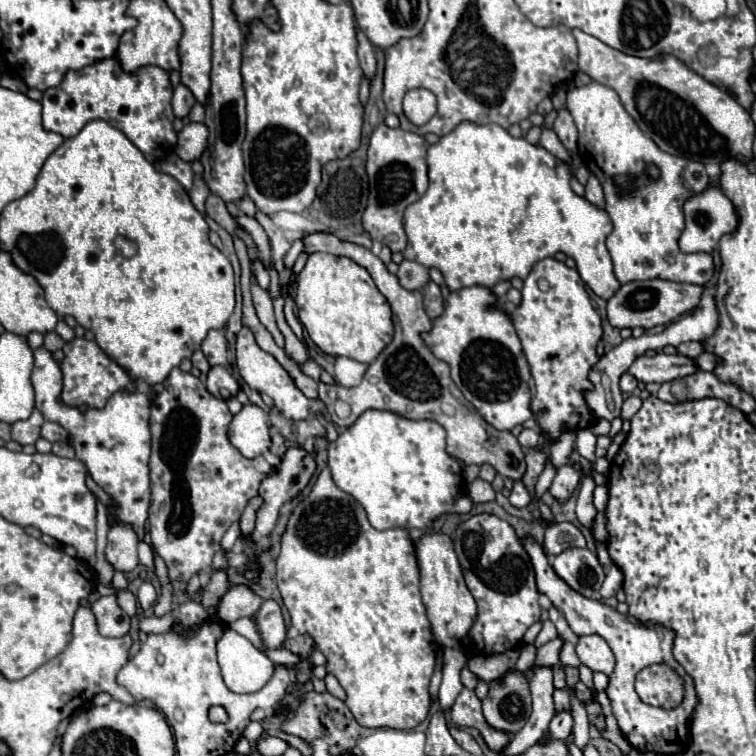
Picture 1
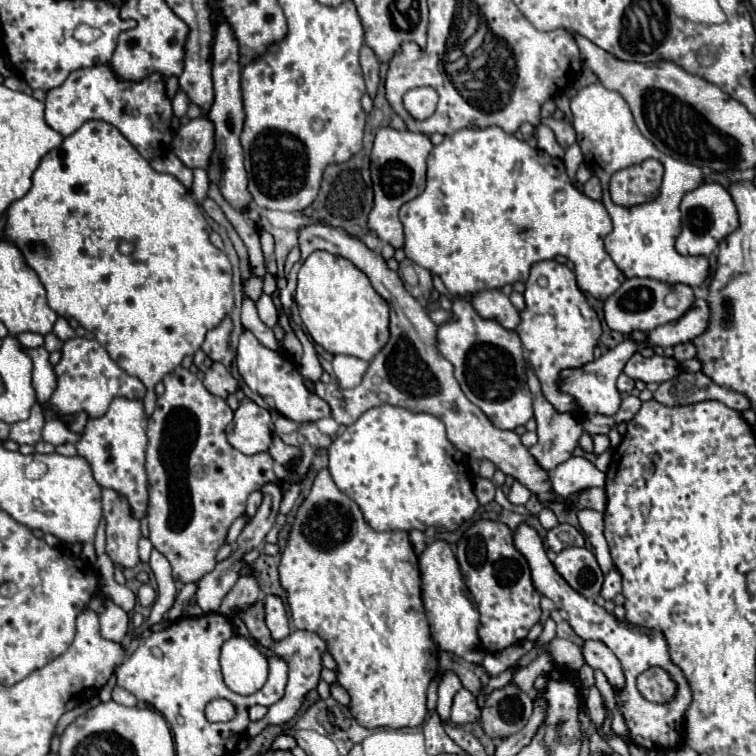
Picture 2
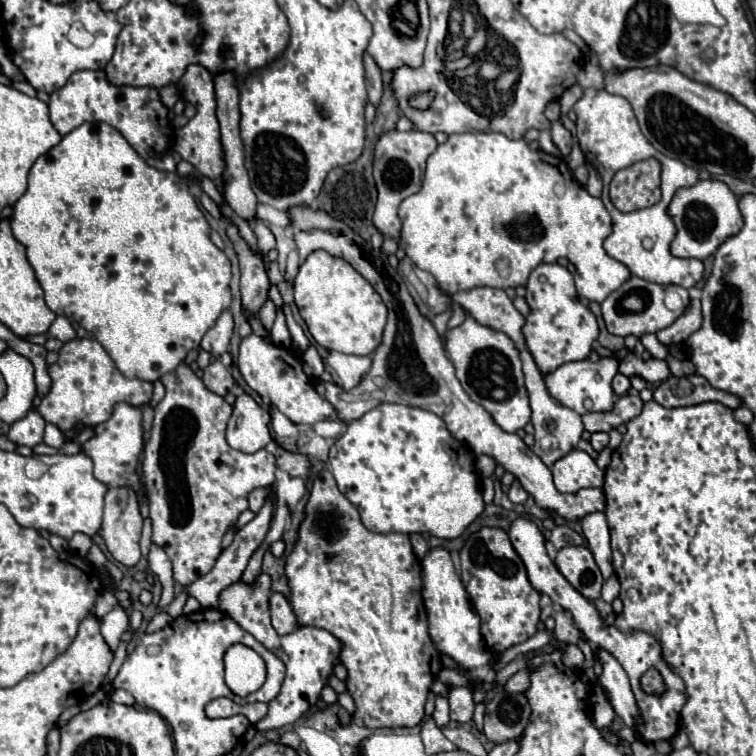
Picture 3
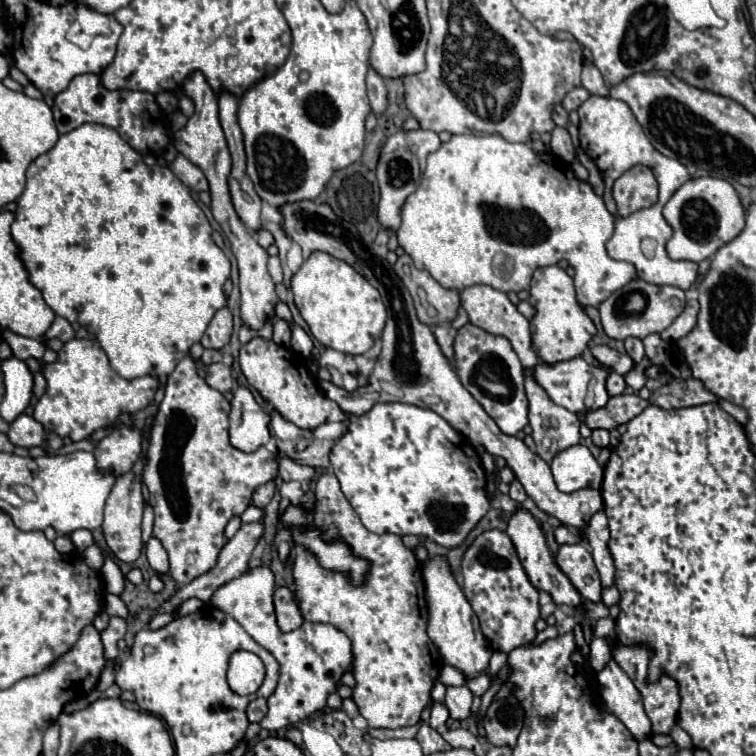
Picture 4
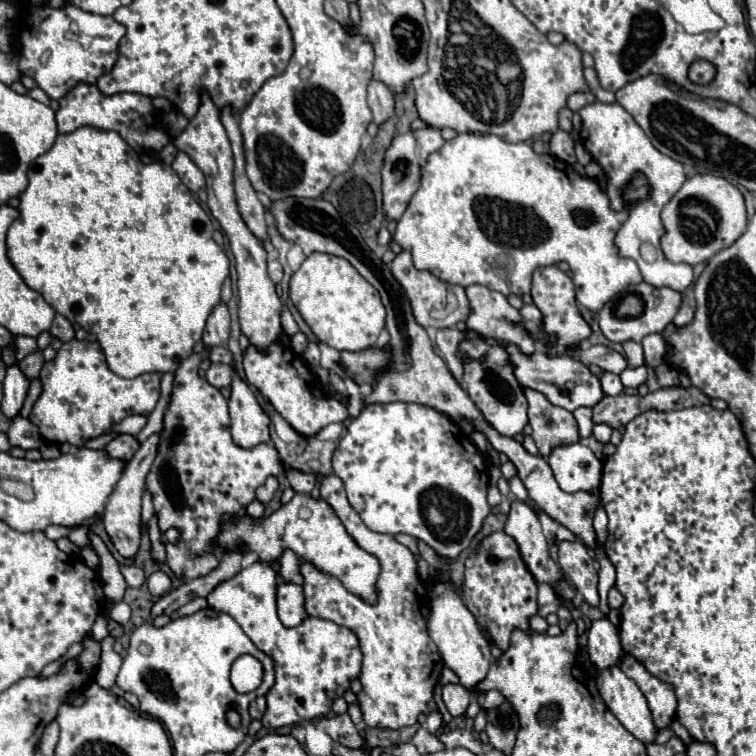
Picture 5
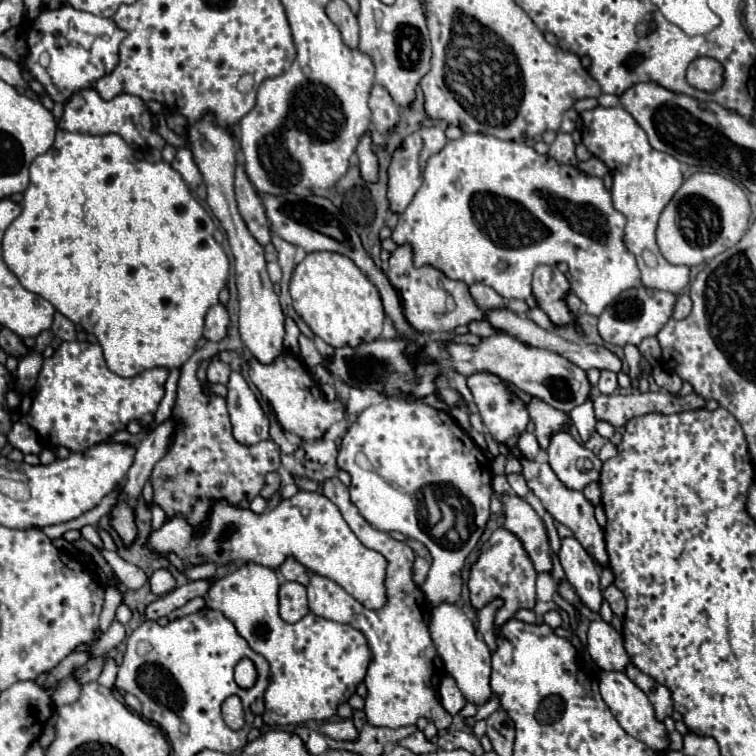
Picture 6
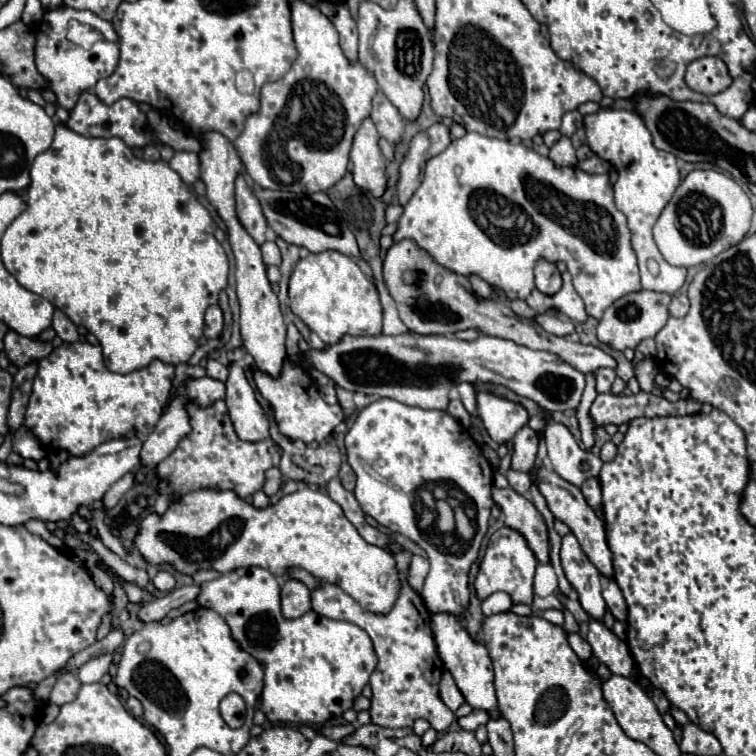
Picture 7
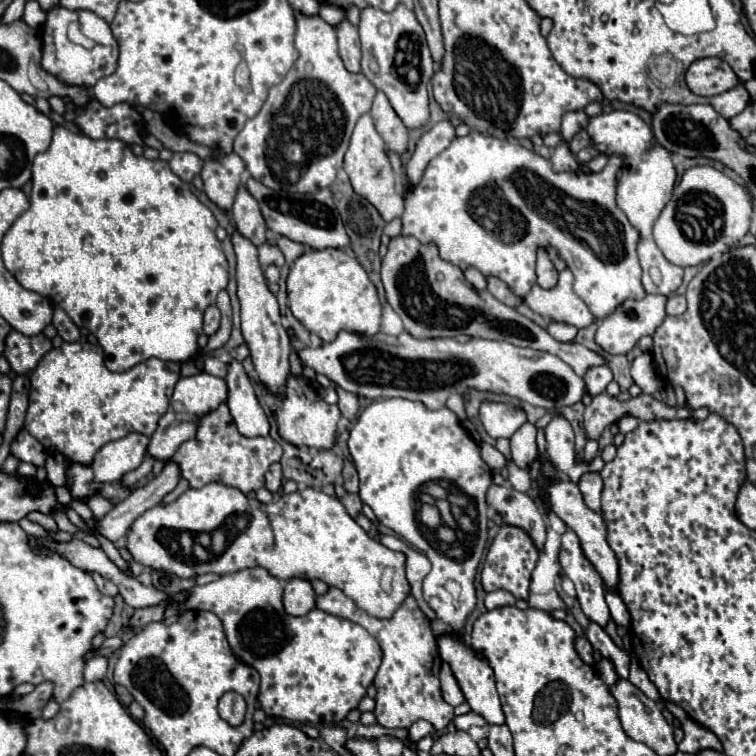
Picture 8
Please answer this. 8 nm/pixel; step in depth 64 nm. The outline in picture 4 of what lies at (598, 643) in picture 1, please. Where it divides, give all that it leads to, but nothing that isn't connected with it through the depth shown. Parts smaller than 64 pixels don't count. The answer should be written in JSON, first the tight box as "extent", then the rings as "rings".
{"extent":[598,660,650,740],"rings":[[[610,660],[602,672],[598,672],[598,690],[606,708],[620,718],[620,722],[632,732],[636,740],[650,738],[650,720],[646,716],[642,696],[636,690],[628,674]]]}

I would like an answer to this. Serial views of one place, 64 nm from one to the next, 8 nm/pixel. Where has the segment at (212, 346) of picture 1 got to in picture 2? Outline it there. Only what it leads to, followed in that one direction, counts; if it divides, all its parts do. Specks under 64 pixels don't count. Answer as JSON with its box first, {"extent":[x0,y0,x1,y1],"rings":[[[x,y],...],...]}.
{"extent":[202,316,232,362],"rings":[[[226,316],[216,328],[212,328],[206,334],[206,340],[202,344],[202,350],[214,360],[220,362],[224,358],[224,354],[228,352],[228,342],[230,342],[230,332],[232,332],[232,320],[230,316]]]}

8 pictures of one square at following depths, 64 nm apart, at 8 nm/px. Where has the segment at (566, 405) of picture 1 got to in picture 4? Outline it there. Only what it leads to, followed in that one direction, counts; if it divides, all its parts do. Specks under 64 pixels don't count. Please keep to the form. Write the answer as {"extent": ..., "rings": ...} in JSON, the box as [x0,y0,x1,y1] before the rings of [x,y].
{"extent":[530,266,596,364],"rings":[[[546,266],[534,272],[530,284],[530,304],[536,308],[536,316],[532,318],[536,324],[532,342],[534,348],[538,348],[538,358],[542,362],[554,364],[560,360],[570,360],[588,348],[588,342],[596,334],[596,328],[576,300],[572,278],[560,266]]]}

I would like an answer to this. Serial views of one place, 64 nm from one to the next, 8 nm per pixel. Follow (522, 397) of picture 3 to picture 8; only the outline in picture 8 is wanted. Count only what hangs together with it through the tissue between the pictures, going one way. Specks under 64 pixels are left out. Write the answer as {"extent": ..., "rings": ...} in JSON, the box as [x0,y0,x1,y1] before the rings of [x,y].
{"extent":[480,402,526,438],"rings":[[[484,402],[480,406],[480,420],[492,438],[510,438],[526,422],[526,414],[510,404]]]}

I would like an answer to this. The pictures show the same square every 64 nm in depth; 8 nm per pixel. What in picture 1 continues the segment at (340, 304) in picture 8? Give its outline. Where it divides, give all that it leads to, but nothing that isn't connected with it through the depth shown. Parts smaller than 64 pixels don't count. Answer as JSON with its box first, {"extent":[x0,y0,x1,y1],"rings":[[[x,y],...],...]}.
{"extent":[296,252,394,364],"rings":[[[314,252],[308,256],[296,284],[298,318],[322,352],[370,364],[390,344],[394,334],[390,304],[374,286],[370,274],[350,258]]]}

